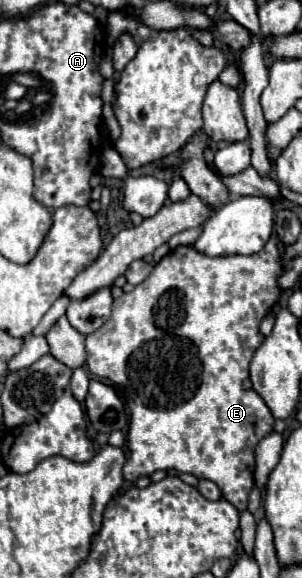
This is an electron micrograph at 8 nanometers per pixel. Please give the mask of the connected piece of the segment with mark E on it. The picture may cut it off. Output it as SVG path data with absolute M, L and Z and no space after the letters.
M276 235L254 255L206 257L190 245L176 247L156 263L146 281L114 299L110 319L94 335L86 337L90 373L128 389L130 401L126 403L132 419L128 429L130 457L124 465L128 481L166 469L192 473L198 479L214 481L222 497L238 511L246 509L256 471L254 449L272 431L274 417L256 391L242 389L242 381L248 377L252 353L264 339L258 325L280 297L276 287L280 273L280 241Z

